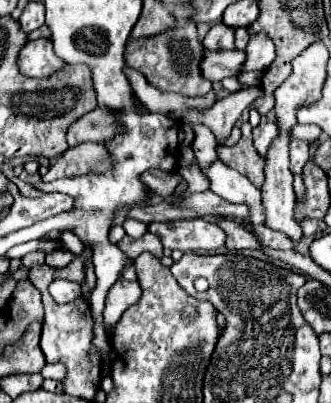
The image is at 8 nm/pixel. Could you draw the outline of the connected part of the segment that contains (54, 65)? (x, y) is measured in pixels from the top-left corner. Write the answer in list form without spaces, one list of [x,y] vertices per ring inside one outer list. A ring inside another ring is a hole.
[[[44,38],[26,42],[18,54],[20,72],[28,78],[48,78],[58,72],[64,64],[66,62],[54,54],[52,42]]]

